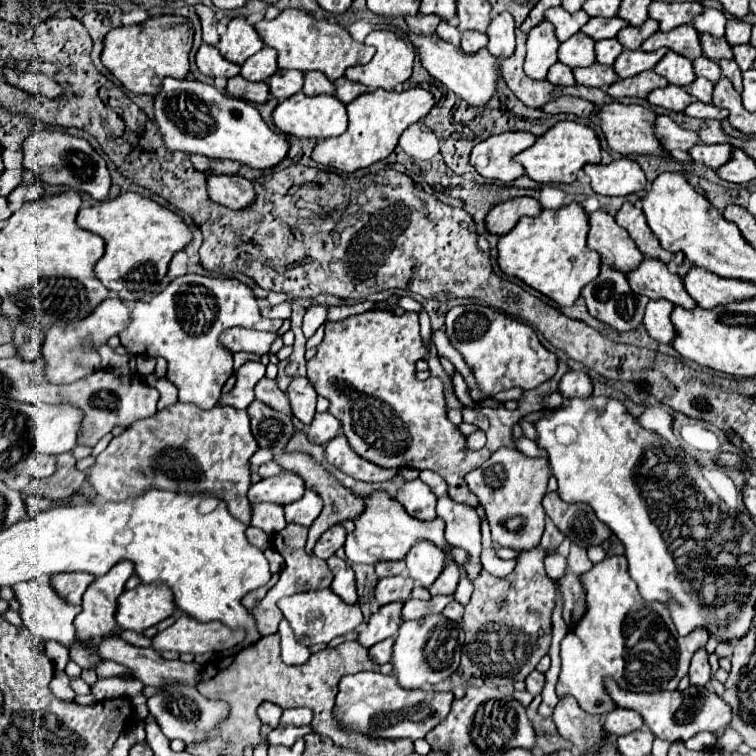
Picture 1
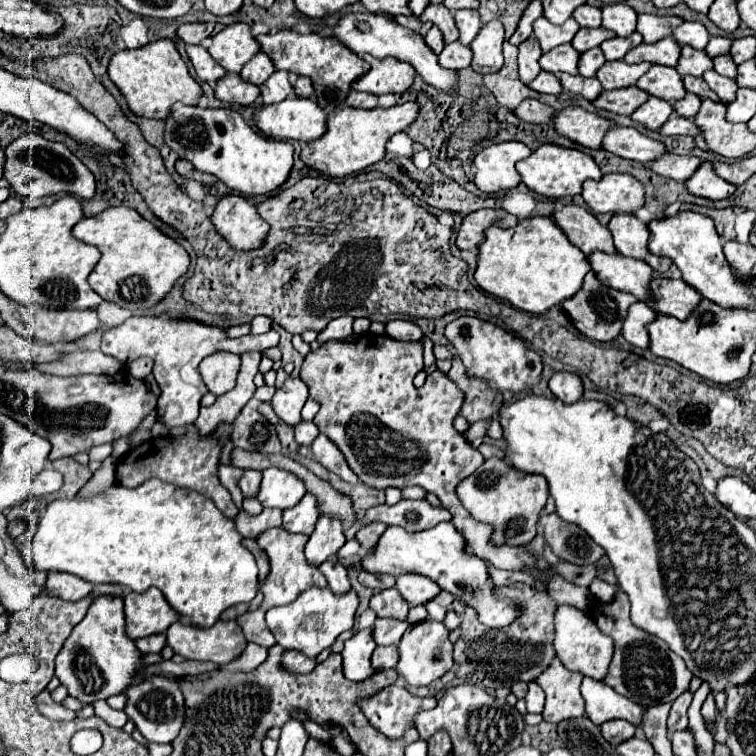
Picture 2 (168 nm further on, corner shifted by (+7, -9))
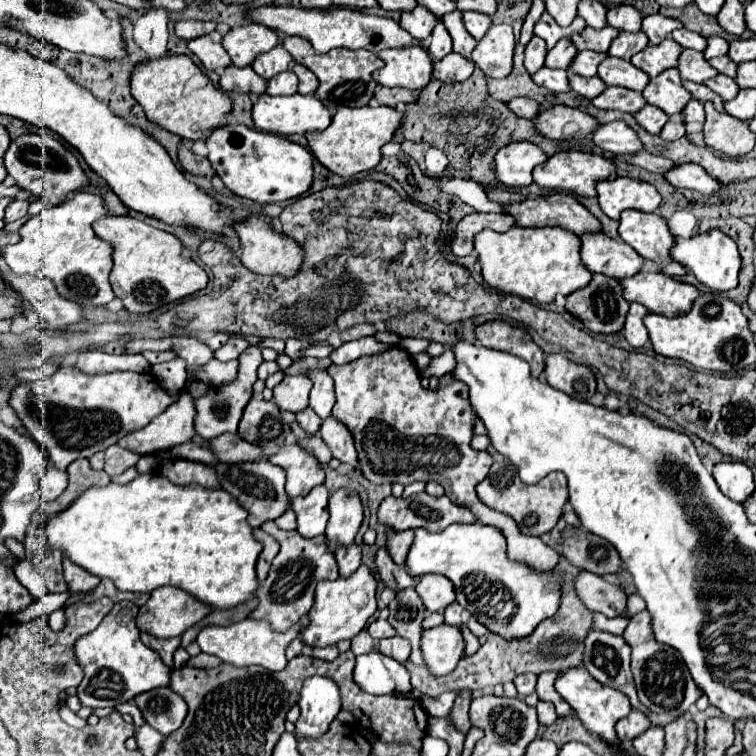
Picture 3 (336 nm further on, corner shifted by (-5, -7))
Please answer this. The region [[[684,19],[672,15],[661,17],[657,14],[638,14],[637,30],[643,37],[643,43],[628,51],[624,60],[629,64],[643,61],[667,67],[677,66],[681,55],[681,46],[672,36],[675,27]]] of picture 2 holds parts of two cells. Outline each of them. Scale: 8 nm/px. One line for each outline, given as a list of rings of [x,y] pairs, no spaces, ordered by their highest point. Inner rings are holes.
[[[638,14],[637,30],[643,37],[643,43],[657,43],[664,37],[672,36],[674,28],[682,22],[684,19],[674,15],[661,17],[657,14]]]
[[[668,36],[660,39],[657,43],[640,43],[638,47],[628,51],[626,56],[624,56],[624,60],[629,64],[647,61],[655,65],[676,68],[680,55],[680,44],[677,44],[674,37]]]

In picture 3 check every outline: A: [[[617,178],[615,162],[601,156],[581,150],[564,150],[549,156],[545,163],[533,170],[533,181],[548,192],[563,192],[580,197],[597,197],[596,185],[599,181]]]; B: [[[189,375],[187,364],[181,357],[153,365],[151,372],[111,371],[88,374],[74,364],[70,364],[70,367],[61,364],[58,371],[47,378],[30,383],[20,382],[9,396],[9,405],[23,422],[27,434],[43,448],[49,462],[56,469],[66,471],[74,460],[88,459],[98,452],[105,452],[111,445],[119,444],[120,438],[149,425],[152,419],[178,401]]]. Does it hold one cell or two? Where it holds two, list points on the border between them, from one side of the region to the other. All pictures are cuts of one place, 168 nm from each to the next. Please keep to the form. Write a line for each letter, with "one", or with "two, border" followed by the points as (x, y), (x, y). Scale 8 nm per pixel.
A: one
B: two, border (151, 371), (155, 380), (168, 392), (172, 394), (175, 392), (179, 393)

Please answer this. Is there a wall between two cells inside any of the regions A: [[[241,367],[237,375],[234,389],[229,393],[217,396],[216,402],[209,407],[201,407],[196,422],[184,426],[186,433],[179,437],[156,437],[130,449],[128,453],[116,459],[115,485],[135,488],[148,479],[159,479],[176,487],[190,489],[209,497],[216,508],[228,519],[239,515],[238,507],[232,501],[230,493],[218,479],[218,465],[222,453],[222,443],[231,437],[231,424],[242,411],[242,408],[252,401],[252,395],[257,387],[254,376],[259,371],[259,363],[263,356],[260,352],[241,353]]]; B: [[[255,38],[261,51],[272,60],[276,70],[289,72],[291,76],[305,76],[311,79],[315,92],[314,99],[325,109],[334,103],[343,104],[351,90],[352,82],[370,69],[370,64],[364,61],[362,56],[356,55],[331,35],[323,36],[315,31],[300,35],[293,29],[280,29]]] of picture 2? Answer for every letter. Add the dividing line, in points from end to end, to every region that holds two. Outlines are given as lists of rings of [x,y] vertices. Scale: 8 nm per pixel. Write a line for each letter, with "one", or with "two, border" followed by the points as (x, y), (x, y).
A: two, border (193, 423), (202, 434), (211, 432), (220, 423), (228, 422), (230, 424)
B: one

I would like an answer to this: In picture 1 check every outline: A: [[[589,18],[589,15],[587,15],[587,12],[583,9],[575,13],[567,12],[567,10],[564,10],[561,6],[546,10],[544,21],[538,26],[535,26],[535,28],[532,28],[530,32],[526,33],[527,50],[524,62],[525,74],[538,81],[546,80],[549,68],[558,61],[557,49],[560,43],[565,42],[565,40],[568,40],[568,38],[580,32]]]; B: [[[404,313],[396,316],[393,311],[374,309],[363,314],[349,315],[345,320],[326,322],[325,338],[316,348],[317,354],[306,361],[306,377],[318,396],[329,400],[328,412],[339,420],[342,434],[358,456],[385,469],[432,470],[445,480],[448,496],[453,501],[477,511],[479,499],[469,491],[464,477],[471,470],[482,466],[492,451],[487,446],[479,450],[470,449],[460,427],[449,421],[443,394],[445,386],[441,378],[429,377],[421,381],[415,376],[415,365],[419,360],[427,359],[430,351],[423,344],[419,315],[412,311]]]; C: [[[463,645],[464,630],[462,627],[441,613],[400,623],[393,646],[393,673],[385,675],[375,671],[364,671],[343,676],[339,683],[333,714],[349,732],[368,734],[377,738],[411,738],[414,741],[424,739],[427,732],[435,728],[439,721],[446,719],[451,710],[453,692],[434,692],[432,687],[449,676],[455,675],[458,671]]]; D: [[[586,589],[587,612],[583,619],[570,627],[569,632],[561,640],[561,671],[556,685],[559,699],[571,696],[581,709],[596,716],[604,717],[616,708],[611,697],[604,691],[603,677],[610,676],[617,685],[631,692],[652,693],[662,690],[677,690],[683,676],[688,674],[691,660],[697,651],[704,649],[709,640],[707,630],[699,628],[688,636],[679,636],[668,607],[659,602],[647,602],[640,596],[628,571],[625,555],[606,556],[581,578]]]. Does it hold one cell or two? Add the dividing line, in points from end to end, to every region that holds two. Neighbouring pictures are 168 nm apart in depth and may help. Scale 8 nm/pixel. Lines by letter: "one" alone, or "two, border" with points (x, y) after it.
A: two, border (544, 21), (546, 20), (554, 28), (554, 35), (559, 43)
B: one
C: two, border (393, 672), (395, 679), (402, 687), (431, 689)
D: one

